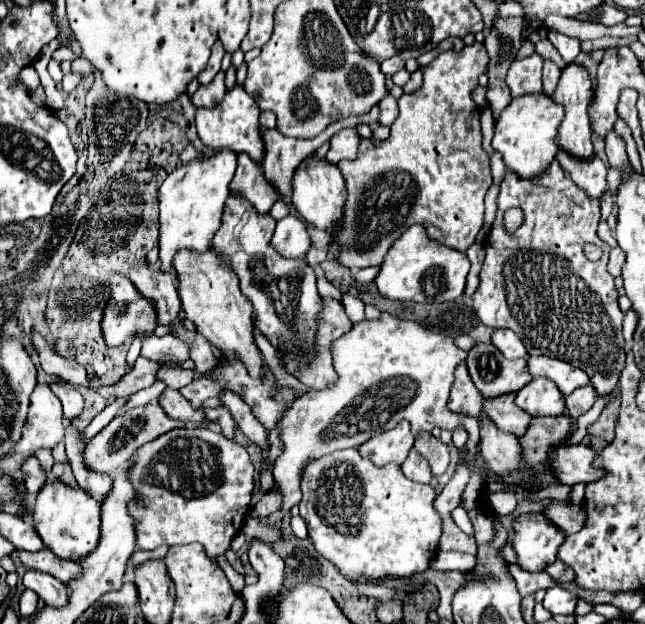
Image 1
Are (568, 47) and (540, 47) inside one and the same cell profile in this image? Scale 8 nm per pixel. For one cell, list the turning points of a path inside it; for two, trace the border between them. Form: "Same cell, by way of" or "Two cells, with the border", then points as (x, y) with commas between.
Two cells, with the border (547, 37), (551, 41), (551, 43), (556, 47), (556, 49), (564, 59), (565, 63), (567, 64)

